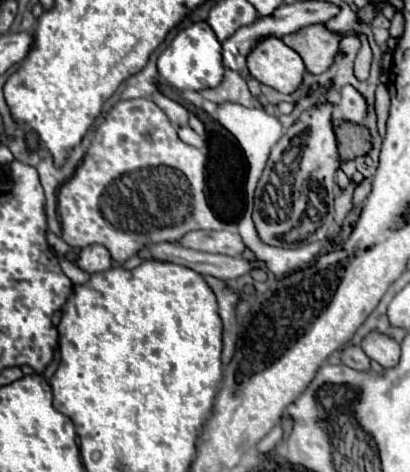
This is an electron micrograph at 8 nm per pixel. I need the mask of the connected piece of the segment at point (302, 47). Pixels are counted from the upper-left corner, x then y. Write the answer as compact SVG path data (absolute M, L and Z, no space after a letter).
M308 25L308 27L302 27L300 31L296 33L290 33L290 35L284 35L282 37L286 45L290 45L304 61L304 65L308 67L310 73L318 75L318 73L324 73L336 53L338 53L338 45L340 45L340 35L330 31L326 25Z

